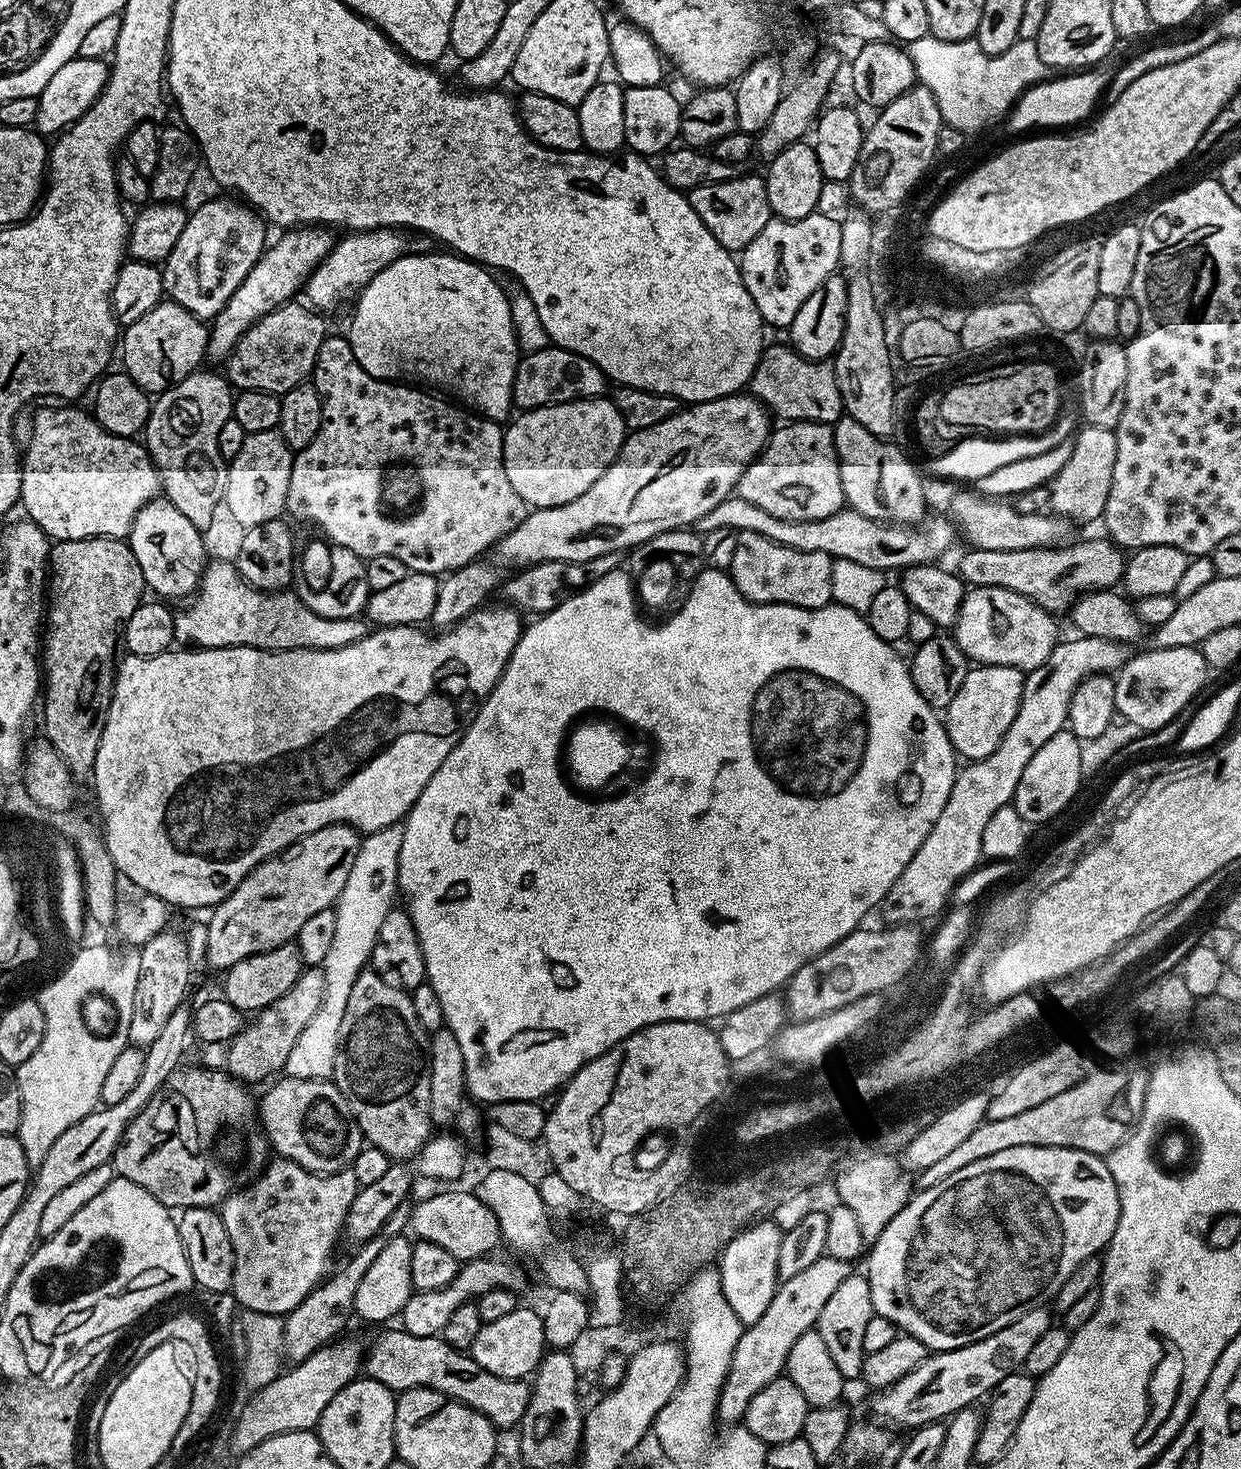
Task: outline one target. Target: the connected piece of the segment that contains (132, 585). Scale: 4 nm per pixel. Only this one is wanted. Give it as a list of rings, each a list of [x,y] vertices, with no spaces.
[[[95,536],[94,538],[82,538],[81,540],[58,540],[51,545],[48,553],[48,568],[50,569],[50,591],[47,593],[47,608],[46,608],[46,627],[42,632],[42,708],[44,704],[44,734],[43,736],[47,743],[52,745],[52,748],[60,755],[65,762],[68,763],[68,770],[72,773],[73,777],[80,778],[80,776],[87,777],[91,773],[96,755],[98,754],[98,742],[102,742],[102,730],[106,730],[106,714],[110,714],[110,702],[114,694],[114,682],[116,681],[116,670],[118,667],[118,655],[116,656],[116,647],[119,649],[122,644],[122,633],[124,630],[124,623],[130,618],[130,614],[134,614],[134,610],[145,599],[144,592],[146,593],[146,585],[144,582],[144,575],[142,574],[142,566],[138,566],[138,558],[134,558],[131,548],[123,539],[115,536]]]

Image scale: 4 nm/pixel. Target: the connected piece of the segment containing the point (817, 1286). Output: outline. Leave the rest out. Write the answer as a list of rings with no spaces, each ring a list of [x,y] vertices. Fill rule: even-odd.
[[[824,1254],[806,1270],[799,1271],[788,1280],[779,1281],[774,1298],[770,1298],[770,1306],[766,1306],[762,1318],[747,1325],[738,1338],[738,1346],[734,1346],[734,1358],[730,1358],[730,1370],[716,1403],[716,1418],[721,1425],[739,1425],[746,1414],[750,1398],[754,1398],[762,1386],[777,1380],[787,1369],[790,1346],[794,1346],[802,1334],[815,1329],[822,1314],[822,1306],[826,1306],[826,1301],[834,1294],[834,1290],[838,1290],[838,1285],[853,1275],[852,1267],[854,1264],[851,1260],[839,1260]]]

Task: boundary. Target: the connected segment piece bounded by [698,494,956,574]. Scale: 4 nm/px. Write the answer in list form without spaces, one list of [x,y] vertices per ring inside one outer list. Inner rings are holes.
[[[735,494],[718,502],[710,514],[706,514],[698,522],[701,533],[710,530],[734,530],[735,532],[753,532],[762,534],[782,546],[790,546],[803,552],[825,552],[833,560],[849,560],[861,566],[870,566],[885,574],[891,568],[903,570],[919,564],[930,564],[939,561],[940,555],[956,540],[956,532],[952,524],[944,516],[929,515],[923,522],[909,526],[906,524],[890,524],[874,518],[866,518],[866,514],[858,514],[853,508],[844,507],[838,514],[830,514],[830,518],[817,520],[783,520],[774,518],[774,514],[766,514],[754,502],[746,502],[746,498]]]

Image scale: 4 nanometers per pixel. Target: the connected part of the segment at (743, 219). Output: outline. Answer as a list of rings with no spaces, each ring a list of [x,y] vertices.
[[[733,175],[731,180],[718,182],[714,186],[698,186],[693,192],[687,193],[690,206],[698,218],[718,238],[720,245],[728,252],[739,254],[743,252],[754,238],[758,238],[758,233],[762,226],[766,226],[768,220],[773,219],[770,210],[770,202],[766,198],[766,186],[764,176],[740,176]]]

